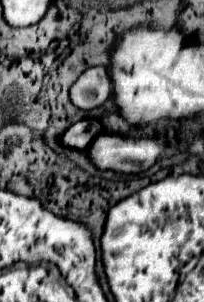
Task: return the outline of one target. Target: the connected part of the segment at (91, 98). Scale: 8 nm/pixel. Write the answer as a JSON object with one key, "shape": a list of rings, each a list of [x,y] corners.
{"shape":[[[100,66],[88,68],[78,76],[78,80],[70,88],[70,100],[74,106],[82,110],[98,108],[112,92],[112,84],[108,72]]]}

